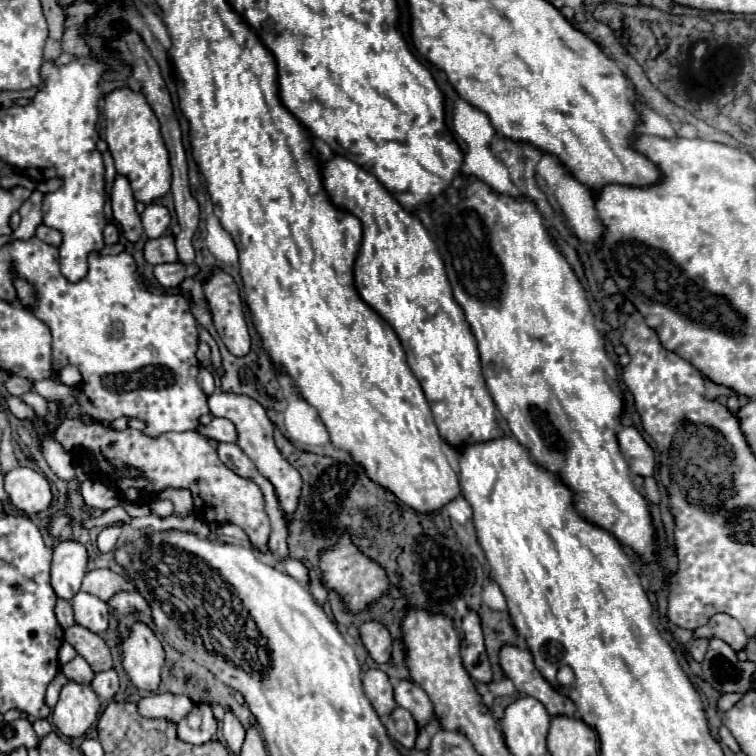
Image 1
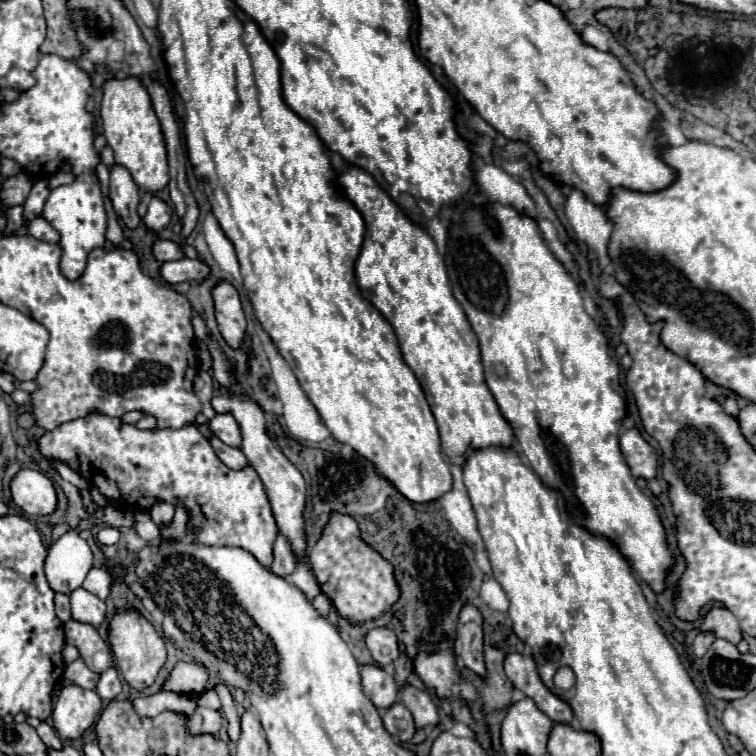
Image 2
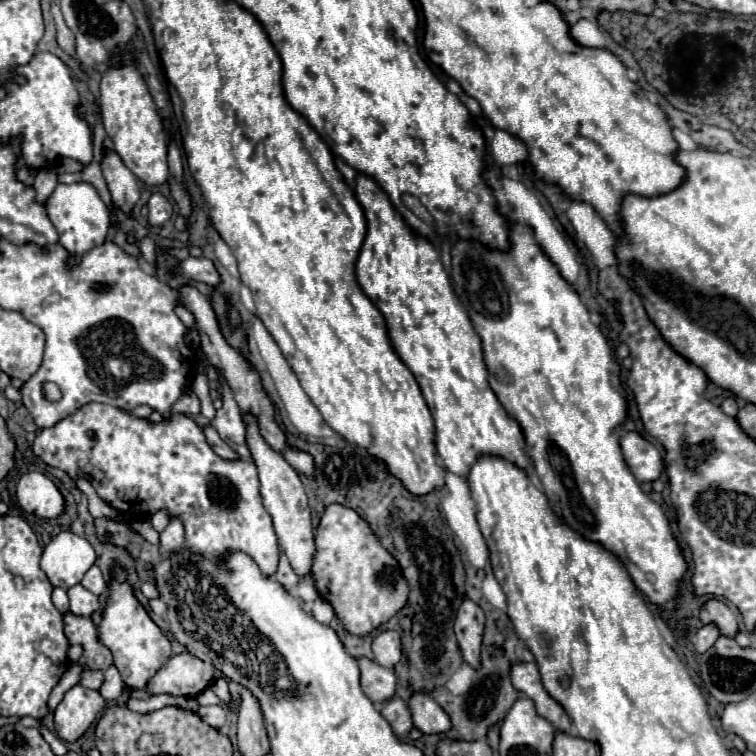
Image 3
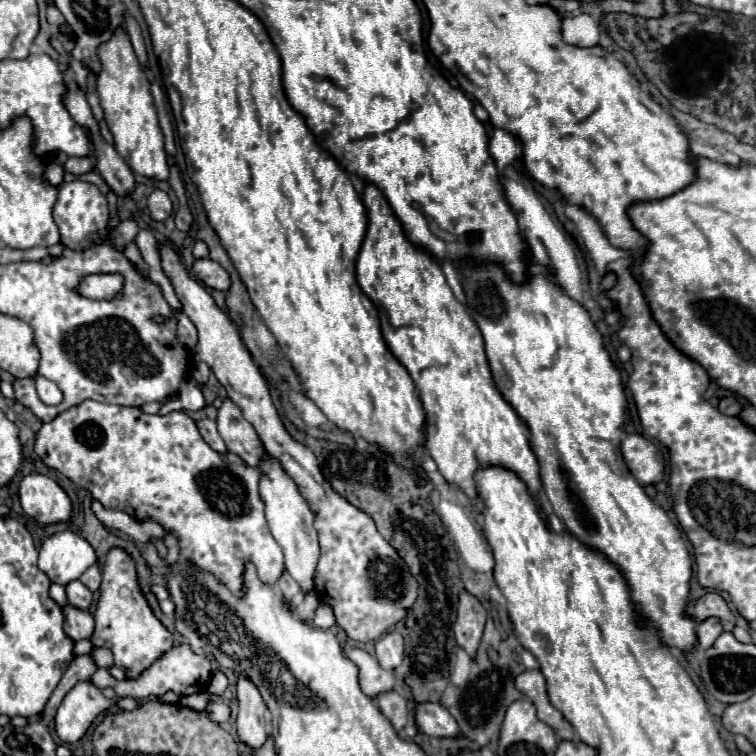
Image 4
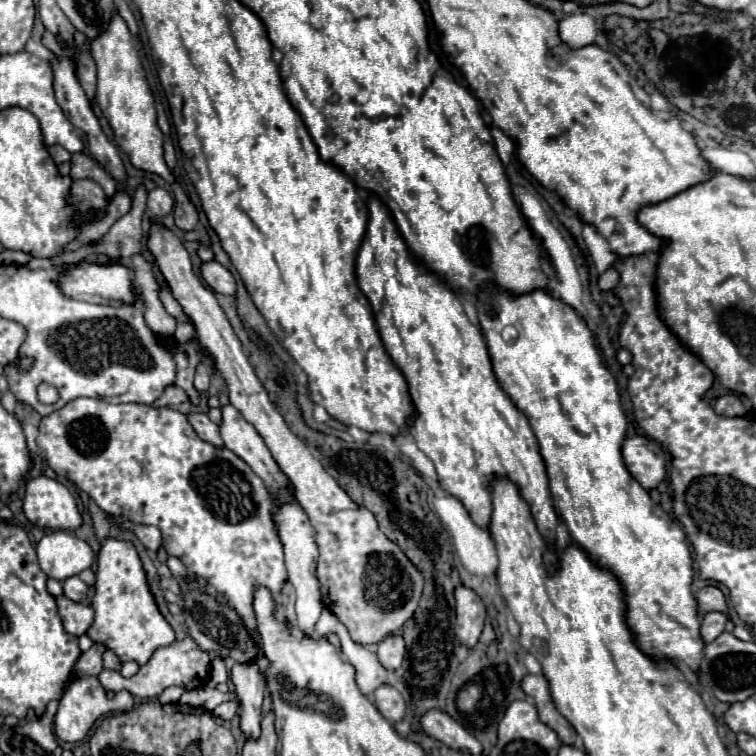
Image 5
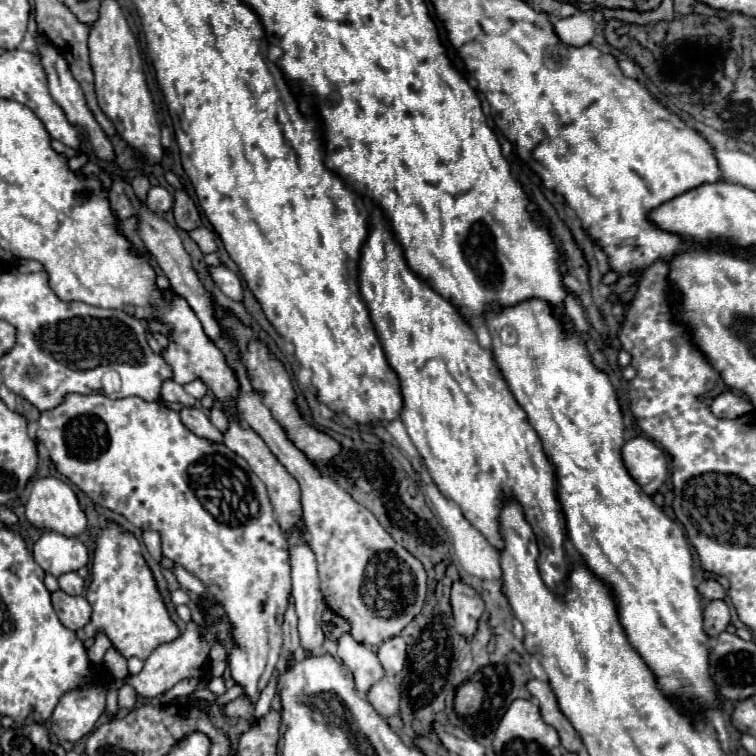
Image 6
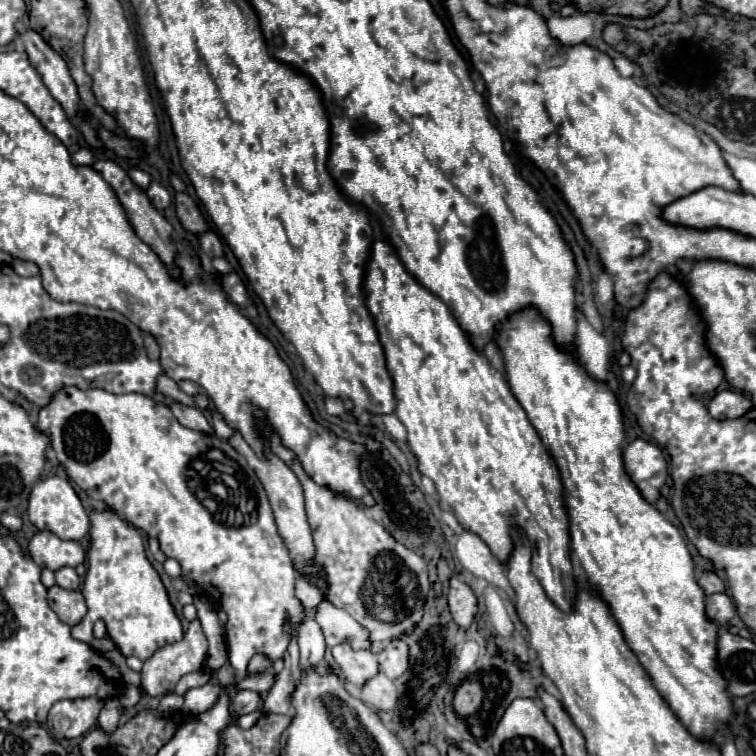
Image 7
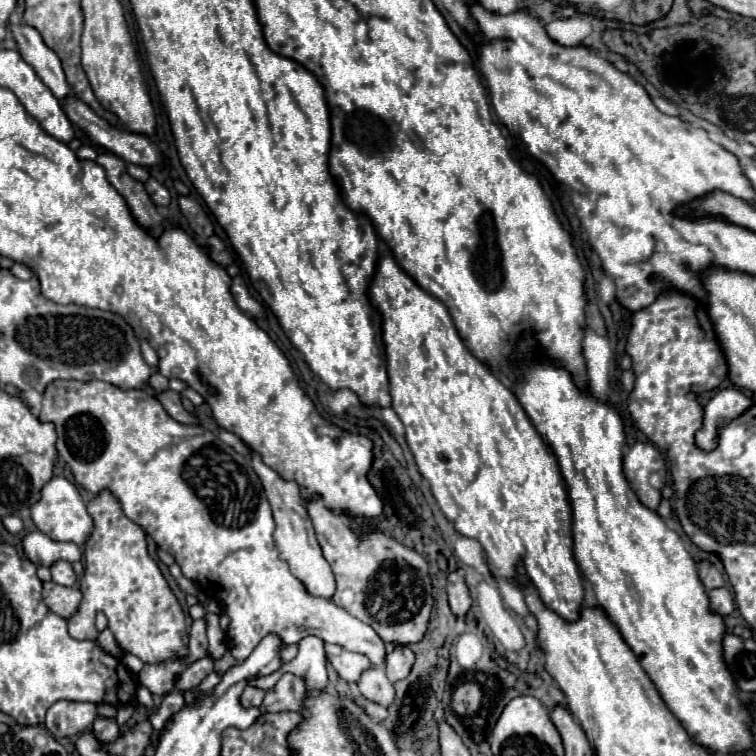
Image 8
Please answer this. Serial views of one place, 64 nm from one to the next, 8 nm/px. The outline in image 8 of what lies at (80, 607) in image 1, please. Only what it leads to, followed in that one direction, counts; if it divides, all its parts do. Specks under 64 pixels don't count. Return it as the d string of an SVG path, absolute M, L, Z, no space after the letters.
M64 560L56 562L50 568L50 572L52 572L52 580L56 584L62 584L62 586L74 586L76 580L78 580L76 574L74 574L74 570L72 570L72 564L70 562L64 562Z

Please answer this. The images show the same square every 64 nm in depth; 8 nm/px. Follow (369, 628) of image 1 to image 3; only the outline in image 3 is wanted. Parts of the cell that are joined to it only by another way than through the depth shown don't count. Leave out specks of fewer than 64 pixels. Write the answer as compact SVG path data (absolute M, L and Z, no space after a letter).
M384 630L372 638L372 652L380 666L392 668L402 658L400 648L400 634L394 630Z

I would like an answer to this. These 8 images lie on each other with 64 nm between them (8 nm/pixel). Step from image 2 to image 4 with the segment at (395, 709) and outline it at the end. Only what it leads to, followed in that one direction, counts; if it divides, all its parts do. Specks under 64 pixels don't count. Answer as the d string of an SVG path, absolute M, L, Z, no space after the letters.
M386 692L376 696L376 704L380 708L380 712L390 720L390 724L394 726L396 732L402 732L406 722L408 722L408 706L406 700L398 694L398 692Z

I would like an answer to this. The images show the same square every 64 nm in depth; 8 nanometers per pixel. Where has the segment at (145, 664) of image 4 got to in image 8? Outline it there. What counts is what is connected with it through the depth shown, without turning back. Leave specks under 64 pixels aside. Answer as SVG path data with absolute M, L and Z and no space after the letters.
M110 492L96 496L88 504L88 514L94 520L94 532L84 550L86 570L80 580L82 604L76 616L68 620L70 636L76 640L90 640L96 614L104 612L108 628L126 654L134 654L150 664L180 652L186 654L188 634L184 612L160 568L148 554L144 530L124 516L118 500Z

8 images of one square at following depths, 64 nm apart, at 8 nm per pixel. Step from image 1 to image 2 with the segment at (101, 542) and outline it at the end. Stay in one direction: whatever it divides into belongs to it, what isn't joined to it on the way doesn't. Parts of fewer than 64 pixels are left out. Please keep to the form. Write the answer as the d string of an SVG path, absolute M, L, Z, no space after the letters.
M102 528L100 532L98 532L98 542L102 544L102 546L112 546L112 544L116 544L118 540L120 540L120 532L118 532L118 528Z

